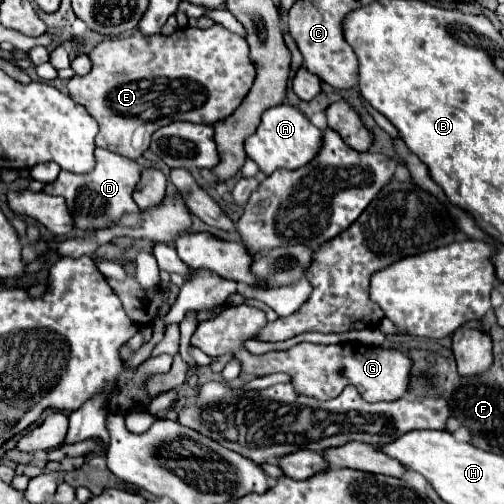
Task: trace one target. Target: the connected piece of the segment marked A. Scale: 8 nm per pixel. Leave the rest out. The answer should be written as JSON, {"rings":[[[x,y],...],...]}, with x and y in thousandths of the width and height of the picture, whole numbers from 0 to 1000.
{"rings":[[[554,206],[522,222],[514,254],[486,278],[486,302],[514,329],[518,341],[542,345],[550,333],[589,337],[609,329],[629,310],[637,286],[641,262],[629,250],[621,250],[589,214],[573,206]]]}

